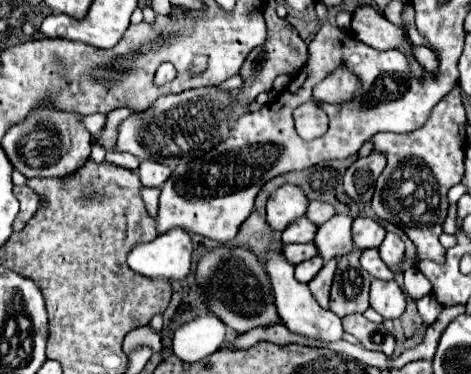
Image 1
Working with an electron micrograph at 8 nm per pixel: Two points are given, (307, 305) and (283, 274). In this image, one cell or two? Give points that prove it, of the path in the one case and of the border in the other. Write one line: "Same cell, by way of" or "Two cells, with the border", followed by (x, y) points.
Same cell, by way of (296, 290)

